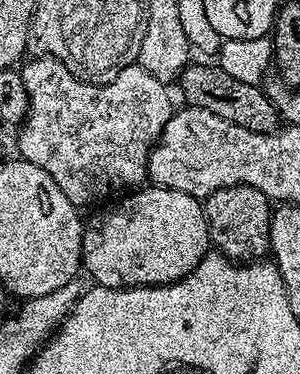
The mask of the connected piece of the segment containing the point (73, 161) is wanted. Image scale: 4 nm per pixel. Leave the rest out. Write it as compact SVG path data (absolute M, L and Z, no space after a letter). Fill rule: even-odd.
M34 55L31 58L20 69L30 100L25 120L17 130L21 160L46 169L48 175L56 179L56 187L60 187L60 191L64 191L64 195L68 195L68 199L79 207L90 205L93 201L105 202L123 191L141 186L147 180L146 160L150 157L150 150L154 148L172 112L170 93L166 90L169 88L163 81L156 79L156 75L148 75L142 65L135 63L124 67L116 79L103 85L93 85L81 81L72 71L68 71L66 64L54 57Z

